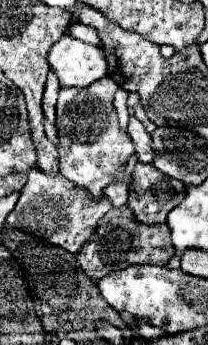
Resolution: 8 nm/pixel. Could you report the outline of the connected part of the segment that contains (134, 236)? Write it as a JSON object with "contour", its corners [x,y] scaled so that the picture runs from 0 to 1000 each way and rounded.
{"contour":[[[596,594],[596,600],[538,600],[471,641],[423,710],[404,710],[385,733],[365,733],[365,757],[394,774],[394,786],[433,803],[433,814],[462,826],[510,797],[606,780],[625,768],[798,768],[827,739],[837,733],[808,687],[808,658],[683,652],[635,629],[635,612],[615,612],[615,600]]]}

